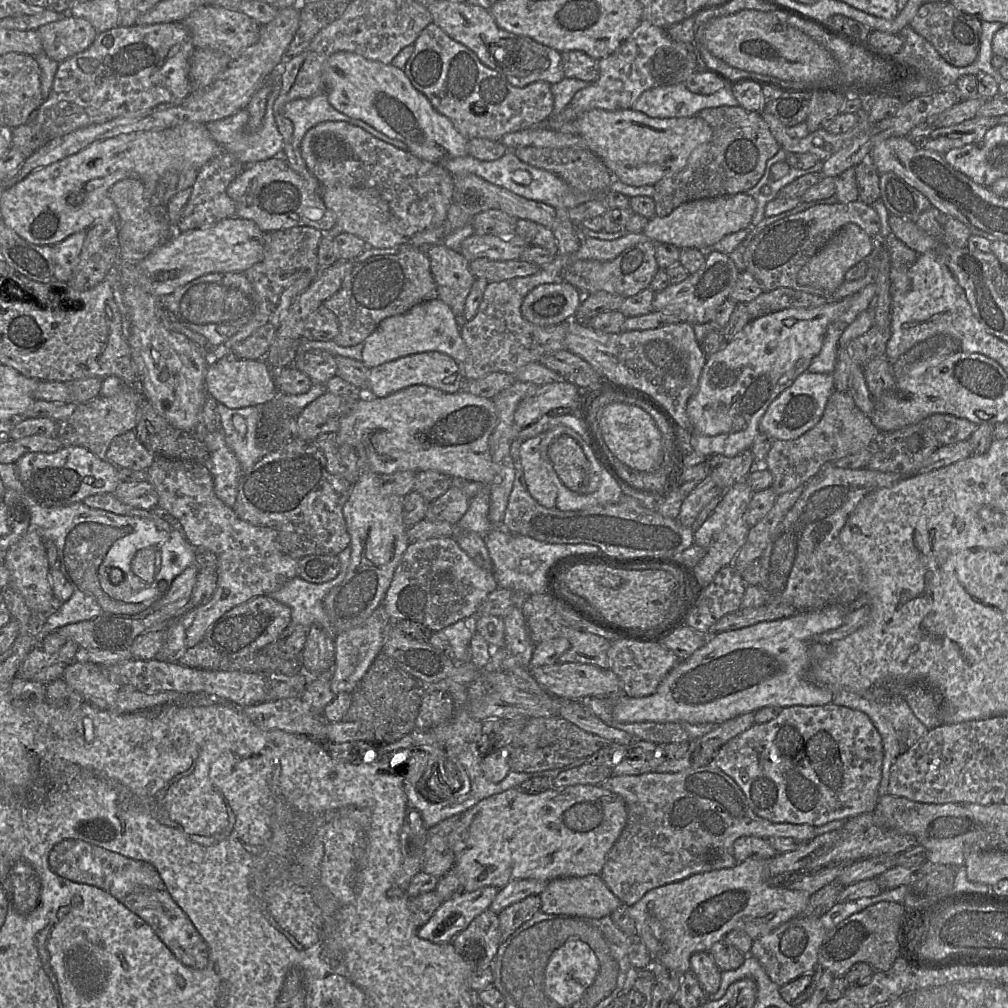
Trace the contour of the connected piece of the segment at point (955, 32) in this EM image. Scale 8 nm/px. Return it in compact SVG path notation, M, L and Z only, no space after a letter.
M949 1L922 3L909 26L930 42L940 56L953 66L968 66L978 56L982 33L981 21L956 9Z

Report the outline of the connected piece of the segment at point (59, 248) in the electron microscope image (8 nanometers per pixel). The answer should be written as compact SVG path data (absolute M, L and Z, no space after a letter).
M79 231L53 245L54 279L67 283L76 267L87 231Z

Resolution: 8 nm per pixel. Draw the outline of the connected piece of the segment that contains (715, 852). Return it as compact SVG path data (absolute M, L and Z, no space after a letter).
M713 763L691 766L677 773L612 776L601 787L622 797L627 807L626 825L606 856L600 877L612 893L628 906L654 888L697 873L734 867L738 862L734 857L733 843L742 836L763 839L792 837L807 842L817 836L815 826L774 823L755 814L736 782Z

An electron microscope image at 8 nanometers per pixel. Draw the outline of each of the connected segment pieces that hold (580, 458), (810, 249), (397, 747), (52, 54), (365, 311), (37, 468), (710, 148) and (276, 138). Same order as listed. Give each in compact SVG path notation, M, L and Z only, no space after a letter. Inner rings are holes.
M568 435L558 437L548 448L548 458L561 482L582 494L589 481L590 463L578 442Z
M860 200L848 203L836 203L831 205L816 205L803 212L782 218L768 226L749 244L745 253L744 261L746 271L753 275L759 282L764 292L779 287L788 287L813 295L827 297L828 294L821 288L803 286L797 282L797 274L800 269L846 224L854 223L863 229L870 237L878 238L881 222L873 205L867 205Z
M466 706L457 707L452 719L428 730L414 729L410 734L386 745L377 746L376 761L386 762L388 766L403 775L403 786L409 808L415 808L421 814L427 828L432 828L445 819L463 814L483 799L516 788L524 781L537 777L537 774L510 770L499 783L493 783L484 777L482 757L478 744L470 742L468 735L475 720ZM423 779L448 779L449 794L441 801L429 801L419 793L419 783Z
M69 13L58 21L41 26L37 32L43 52L58 63L87 49L98 34L88 20Z
M409 242L398 248L396 255L377 255L356 263L341 288L323 302L322 305L331 310L339 322L339 332L332 339L337 345L363 343L385 318L438 298L428 255Z
M63 446L53 453L29 452L15 464L26 495L45 507L68 506L92 495L112 494L120 484L119 468L82 446Z
M721 106L703 109L696 116L710 125L711 142L699 146L684 169L654 185L652 198L659 217L669 215L689 201L745 193L759 182L767 161L781 148L759 112L748 111L741 106Z
M282 66L274 69L267 79L267 81L269 81L272 85L272 92L270 93L267 100L262 125L257 131L247 131L249 113L246 109L241 109L221 120L206 123L206 128L210 135L219 144L223 151L230 151L234 153L244 165L251 165L283 153L283 138L278 130L274 116L274 103L280 93L281 74Z

